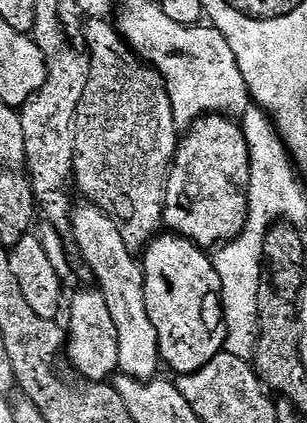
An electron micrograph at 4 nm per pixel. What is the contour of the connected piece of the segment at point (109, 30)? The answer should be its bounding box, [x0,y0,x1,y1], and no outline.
[73,19,179,254]

